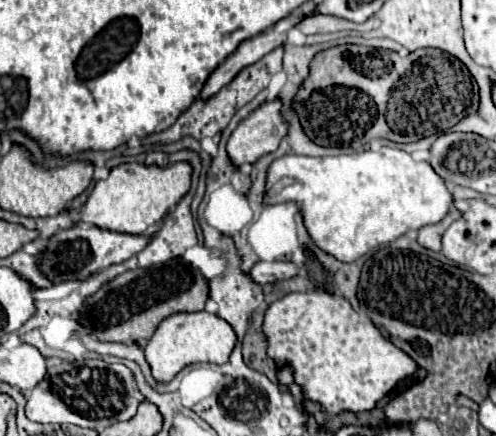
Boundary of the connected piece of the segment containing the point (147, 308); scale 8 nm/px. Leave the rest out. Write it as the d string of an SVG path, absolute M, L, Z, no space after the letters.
M171 259L165 265L127 271L105 283L87 299L87 305L81 309L81 323L101 341L147 341L165 317L179 311L203 311L207 301L205 275L183 259Z

